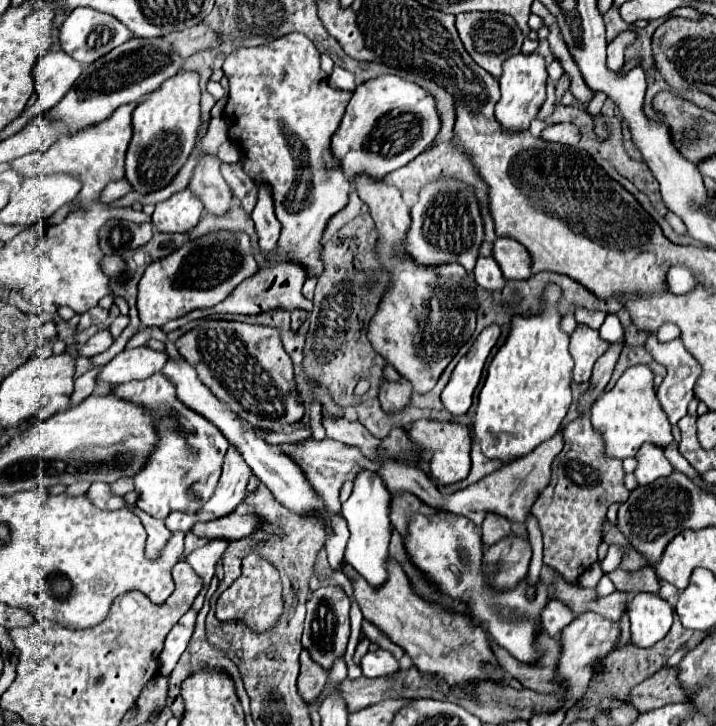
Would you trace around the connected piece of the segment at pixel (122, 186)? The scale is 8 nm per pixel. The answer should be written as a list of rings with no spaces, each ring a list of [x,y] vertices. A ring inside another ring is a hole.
[[[122,178],[122,180],[118,180],[118,182],[110,182],[110,184],[104,188],[104,192],[102,192],[102,196],[100,196],[100,202],[114,202],[114,200],[122,198],[122,196],[128,194],[128,192],[132,192],[132,190],[130,190],[130,182],[126,182],[126,178]]]

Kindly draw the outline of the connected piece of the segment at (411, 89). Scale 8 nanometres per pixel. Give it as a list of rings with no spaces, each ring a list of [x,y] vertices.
[[[378,76],[354,90],[342,122],[330,140],[330,148],[350,182],[358,174],[370,174],[370,178],[382,180],[388,172],[406,166],[424,152],[432,144],[438,128],[436,102],[426,90],[398,76]]]

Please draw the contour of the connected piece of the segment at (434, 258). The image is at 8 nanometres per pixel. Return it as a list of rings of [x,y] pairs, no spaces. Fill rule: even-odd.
[[[440,180],[422,188],[418,202],[412,206],[412,226],[406,238],[406,250],[418,264],[444,264],[444,262],[460,262],[468,272],[474,270],[478,258],[478,246],[484,240],[482,218],[478,210],[478,202],[474,192],[456,180]]]

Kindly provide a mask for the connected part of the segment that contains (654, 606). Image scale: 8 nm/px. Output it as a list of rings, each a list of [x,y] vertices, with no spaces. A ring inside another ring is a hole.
[[[636,594],[628,606],[632,642],[648,648],[662,640],[672,626],[672,614],[672,606],[658,594]]]

